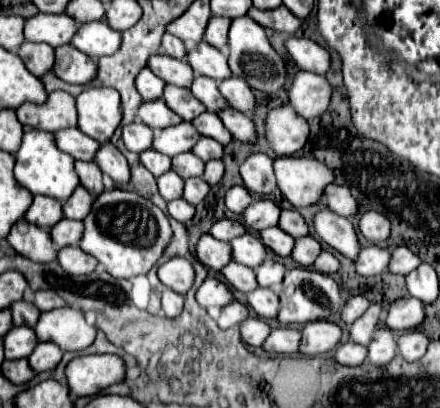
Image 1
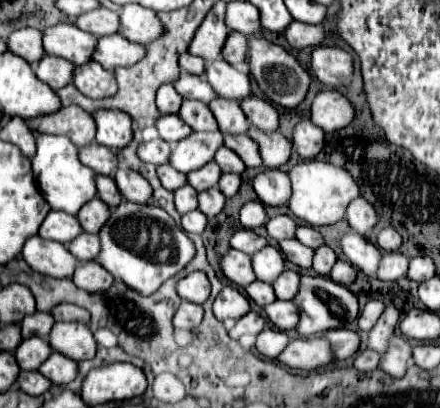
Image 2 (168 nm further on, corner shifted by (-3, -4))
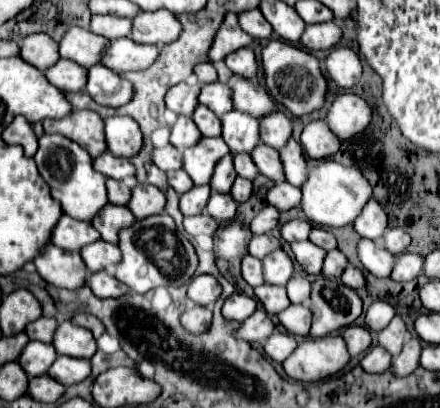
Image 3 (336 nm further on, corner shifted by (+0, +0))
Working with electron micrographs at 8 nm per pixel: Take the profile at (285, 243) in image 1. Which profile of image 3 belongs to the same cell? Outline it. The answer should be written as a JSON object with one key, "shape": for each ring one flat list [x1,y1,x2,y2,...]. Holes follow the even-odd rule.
{"shape":[[298,241,298,243,292,243,292,251,306,273,310,273,310,275,322,273,322,263,326,257,324,249,316,247,312,241]]}

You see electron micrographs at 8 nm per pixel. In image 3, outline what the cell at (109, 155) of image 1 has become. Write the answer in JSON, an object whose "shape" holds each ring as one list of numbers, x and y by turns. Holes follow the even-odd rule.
{"shape":[[136,185,132,191,132,199,128,203,128,209,136,215,136,219,144,219,150,215,160,215,164,211,166,197,160,189,154,185]]}

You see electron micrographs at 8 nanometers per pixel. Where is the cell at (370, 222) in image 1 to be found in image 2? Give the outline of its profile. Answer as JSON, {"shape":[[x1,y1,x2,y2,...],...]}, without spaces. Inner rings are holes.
{"shape":[[381,227,375,245,383,251,397,251,397,247,401,245,401,235,393,227]]}

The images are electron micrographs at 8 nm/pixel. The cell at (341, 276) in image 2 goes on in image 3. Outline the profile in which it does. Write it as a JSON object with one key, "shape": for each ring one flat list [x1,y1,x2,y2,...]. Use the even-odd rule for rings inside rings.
{"shape":[[348,265,348,267,346,267,346,271,344,271,344,275,342,275,342,283,348,285,348,287,352,287,352,289,366,287,366,279,364,279,362,271,356,269,354,265]]}

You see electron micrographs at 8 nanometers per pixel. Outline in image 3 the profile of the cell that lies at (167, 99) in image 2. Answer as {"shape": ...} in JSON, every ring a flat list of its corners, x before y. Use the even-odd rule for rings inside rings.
{"shape":[[178,83,178,85,168,89,166,107,170,111,174,111,176,115,192,117,192,109,196,109,196,105,198,105,198,101,196,101,198,95,200,95,200,85,192,87,186,83]]}

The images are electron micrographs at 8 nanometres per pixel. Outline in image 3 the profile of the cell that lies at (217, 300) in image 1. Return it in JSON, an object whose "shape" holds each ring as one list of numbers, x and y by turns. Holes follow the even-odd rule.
{"shape":[[234,293,226,299,226,303,222,307,222,315,230,321,242,323,242,321,246,321,248,315,252,315,256,311,256,307,258,307,258,303,254,299,246,297,242,293]]}

